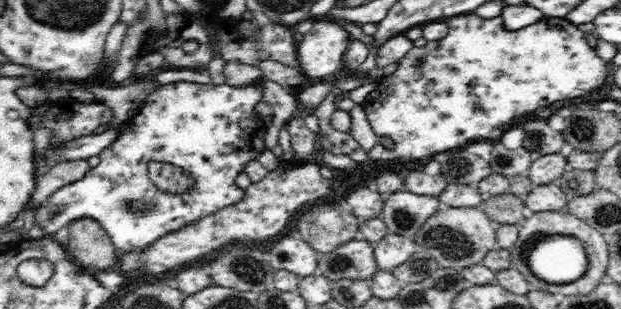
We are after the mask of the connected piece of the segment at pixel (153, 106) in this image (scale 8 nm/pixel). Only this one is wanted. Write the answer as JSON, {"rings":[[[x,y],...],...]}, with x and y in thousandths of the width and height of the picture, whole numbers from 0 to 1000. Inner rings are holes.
{"rings":[[[293,262],[256,282],[237,311],[217,372],[187,411],[188,447],[176,460],[166,492],[159,492],[161,528],[156,537],[145,544],[129,586],[89,618],[55,680],[56,731],[63,731],[74,764],[81,764],[92,744],[110,735],[119,712],[151,706],[169,741],[188,809],[208,816],[243,790],[250,770],[311,728],[324,699],[385,654],[395,634],[395,618],[382,602],[382,566],[391,560],[395,524],[407,511],[417,515],[427,479],[424,447],[430,408],[411,356],[414,333],[420,330],[420,278],[422,272],[374,285],[366,272],[346,278]],[[242,524],[272,528],[308,560],[316,583],[312,612],[298,631],[261,628],[243,595],[238,560]]]}

